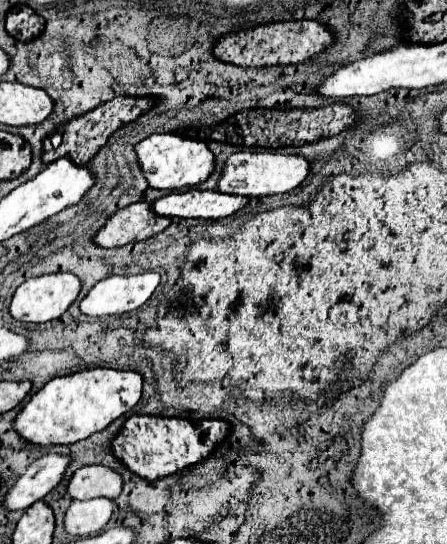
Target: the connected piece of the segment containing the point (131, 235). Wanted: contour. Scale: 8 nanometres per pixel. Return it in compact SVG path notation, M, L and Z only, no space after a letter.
M137 202L115 212L97 232L95 242L103 248L141 242L163 232L171 222L171 218L157 218L157 214L149 210L149 202Z

